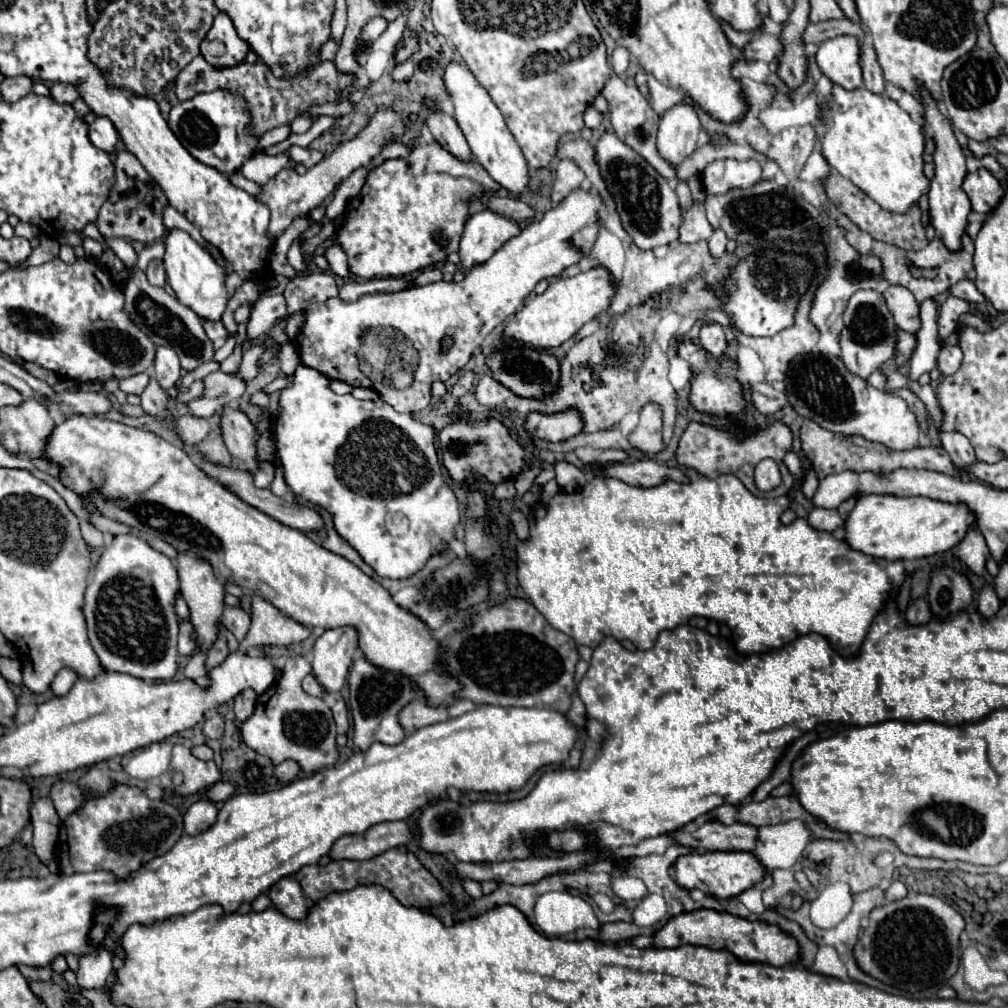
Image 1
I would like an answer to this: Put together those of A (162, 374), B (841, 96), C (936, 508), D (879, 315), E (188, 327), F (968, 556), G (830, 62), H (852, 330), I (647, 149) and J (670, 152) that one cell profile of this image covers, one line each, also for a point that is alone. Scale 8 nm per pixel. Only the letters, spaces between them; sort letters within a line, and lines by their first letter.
A
B
C
D H
E
F
G
I
J

